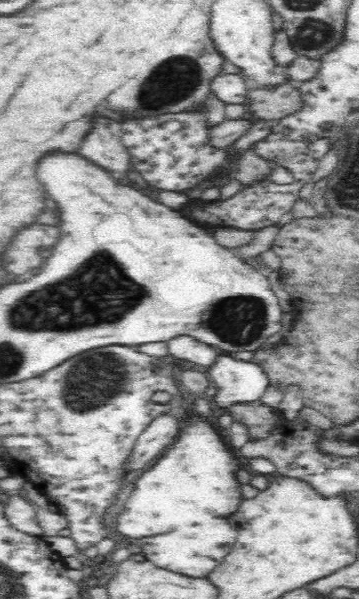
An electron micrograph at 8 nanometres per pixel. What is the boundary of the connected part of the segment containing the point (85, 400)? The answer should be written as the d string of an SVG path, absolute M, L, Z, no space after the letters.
M99 347L99 349L89 349L85 353L77 353L77 361L73 361L71 371L67 373L63 381L63 389L59 389L61 399L67 401L69 407L73 409L91 409L95 405L107 403L111 397L115 397L123 383L125 383L125 369L121 359L115 353L107 353L109 347Z

